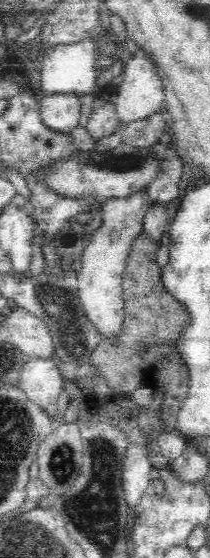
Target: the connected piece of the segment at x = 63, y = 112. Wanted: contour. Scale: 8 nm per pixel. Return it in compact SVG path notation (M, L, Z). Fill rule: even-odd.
M75 94L51 95L39 103L39 116L50 131L69 134L79 124L80 106L79 96Z

